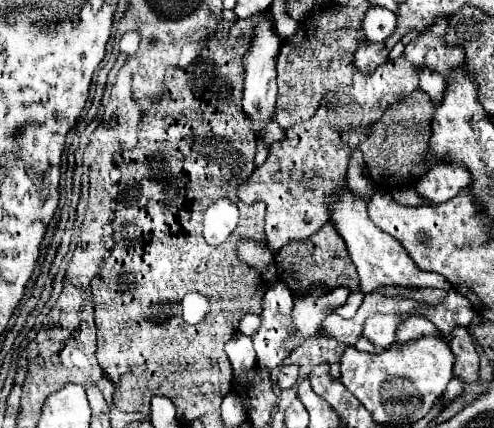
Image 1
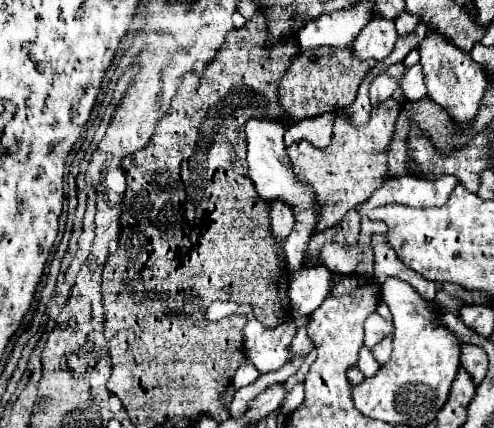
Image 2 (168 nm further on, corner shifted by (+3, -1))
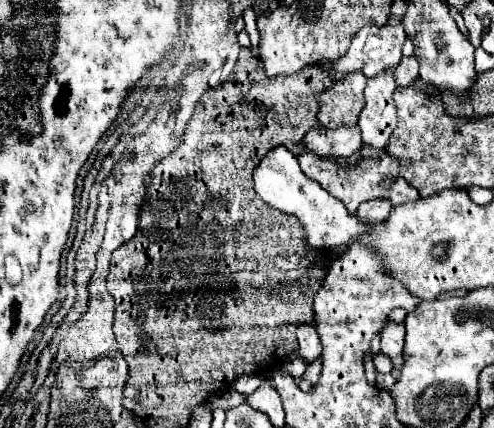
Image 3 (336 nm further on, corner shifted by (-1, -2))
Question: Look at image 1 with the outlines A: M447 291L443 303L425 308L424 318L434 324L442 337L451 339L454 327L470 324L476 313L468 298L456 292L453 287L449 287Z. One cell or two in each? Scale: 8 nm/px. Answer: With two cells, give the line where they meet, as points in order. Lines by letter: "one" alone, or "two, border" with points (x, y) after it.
A: one

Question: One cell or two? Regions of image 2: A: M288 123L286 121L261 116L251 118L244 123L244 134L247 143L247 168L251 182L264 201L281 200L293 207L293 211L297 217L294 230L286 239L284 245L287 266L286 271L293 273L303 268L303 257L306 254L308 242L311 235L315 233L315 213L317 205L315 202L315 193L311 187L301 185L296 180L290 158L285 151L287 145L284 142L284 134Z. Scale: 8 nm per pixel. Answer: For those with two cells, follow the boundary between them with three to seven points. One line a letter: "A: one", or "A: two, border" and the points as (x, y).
A: one

